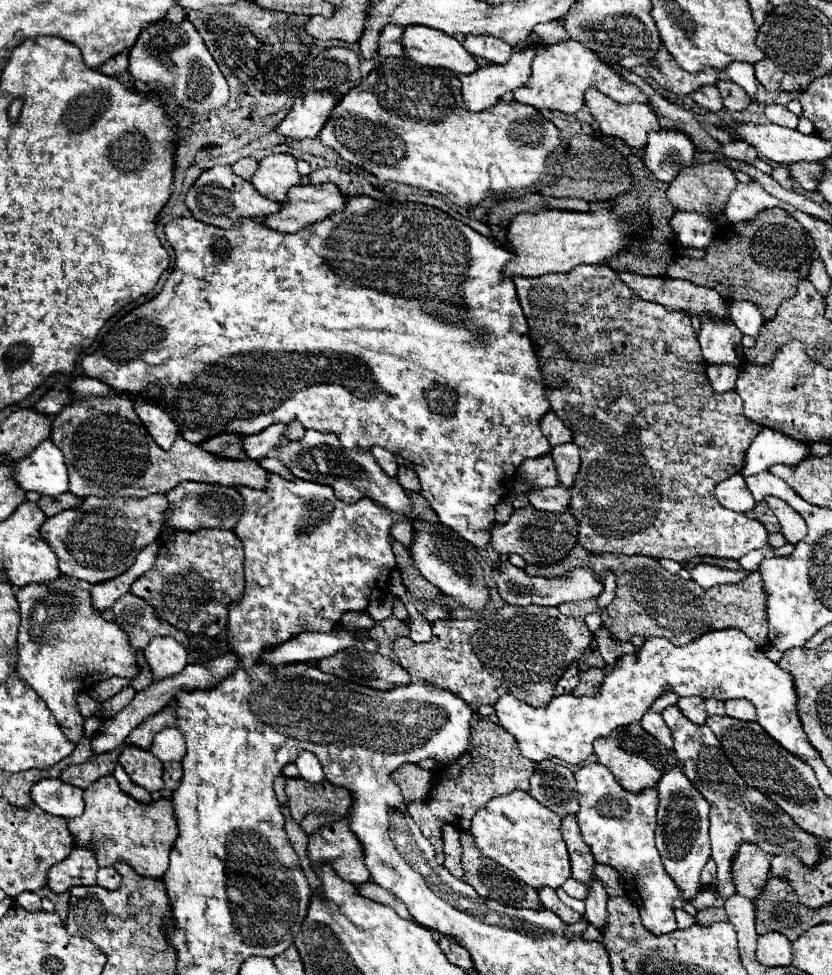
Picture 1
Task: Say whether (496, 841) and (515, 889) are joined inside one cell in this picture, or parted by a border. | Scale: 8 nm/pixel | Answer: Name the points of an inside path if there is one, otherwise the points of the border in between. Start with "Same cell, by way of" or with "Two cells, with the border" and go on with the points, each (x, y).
Two cells, with the border (469, 830), (476, 846), (478, 846), (480, 852), (486, 858), (491, 858), (494, 862), (501, 864), (510, 872), (513, 872), (522, 882), (537, 889)

